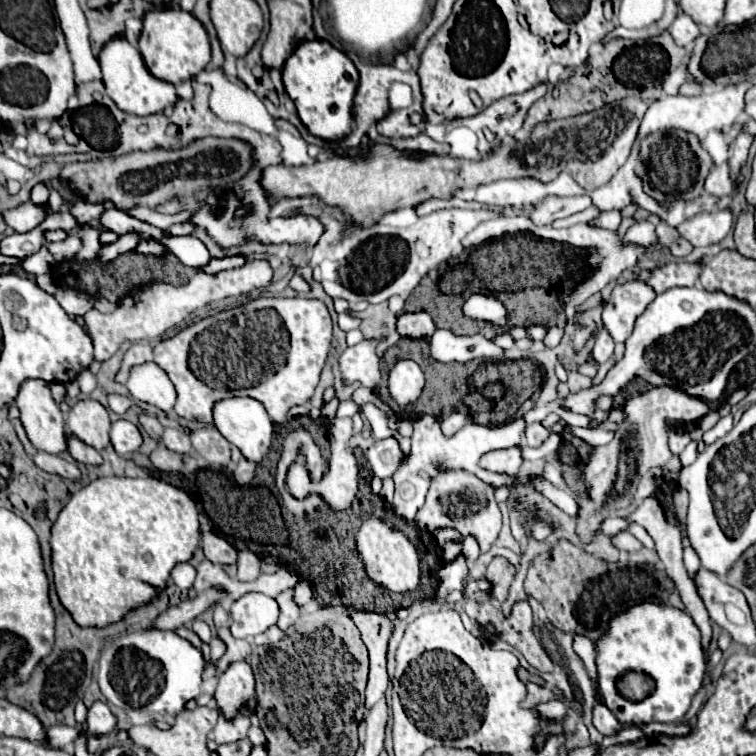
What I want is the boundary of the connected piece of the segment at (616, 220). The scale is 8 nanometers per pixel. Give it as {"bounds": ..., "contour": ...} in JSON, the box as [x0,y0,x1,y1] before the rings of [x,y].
{"bounds":[593,210,623,230],"contour":[[[609,210],[609,212],[603,212],[597,220],[593,220],[593,224],[609,228],[609,230],[617,230],[619,224],[621,224],[621,220],[623,220],[621,210]]]}

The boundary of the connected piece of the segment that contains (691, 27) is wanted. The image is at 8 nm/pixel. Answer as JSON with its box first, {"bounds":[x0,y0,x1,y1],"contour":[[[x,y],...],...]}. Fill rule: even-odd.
{"bounds":[669,14,701,46],"contour":[[[679,14],[675,18],[675,22],[669,26],[669,34],[673,36],[673,40],[679,44],[679,46],[687,46],[691,42],[695,42],[697,36],[701,36],[701,30],[699,26],[687,16],[687,14]]]}

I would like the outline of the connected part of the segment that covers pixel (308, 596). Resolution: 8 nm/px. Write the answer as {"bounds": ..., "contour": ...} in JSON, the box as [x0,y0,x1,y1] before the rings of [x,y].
{"bounds":[293,580,313,608],"contour":[[[303,580],[303,582],[299,582],[299,584],[295,586],[293,600],[295,600],[295,604],[301,606],[301,608],[313,604],[313,590],[311,590],[311,584],[309,584],[307,580]]]}

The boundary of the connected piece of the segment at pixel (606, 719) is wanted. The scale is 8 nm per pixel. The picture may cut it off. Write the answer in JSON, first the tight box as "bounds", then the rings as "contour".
{"bounds":[593,702,625,736],"contour":[[[595,702],[593,708],[593,726],[603,734],[603,736],[613,736],[619,730],[623,730],[625,726],[619,726],[619,722],[615,722],[615,716],[611,714],[611,710],[607,710],[607,706],[603,702]]]}

